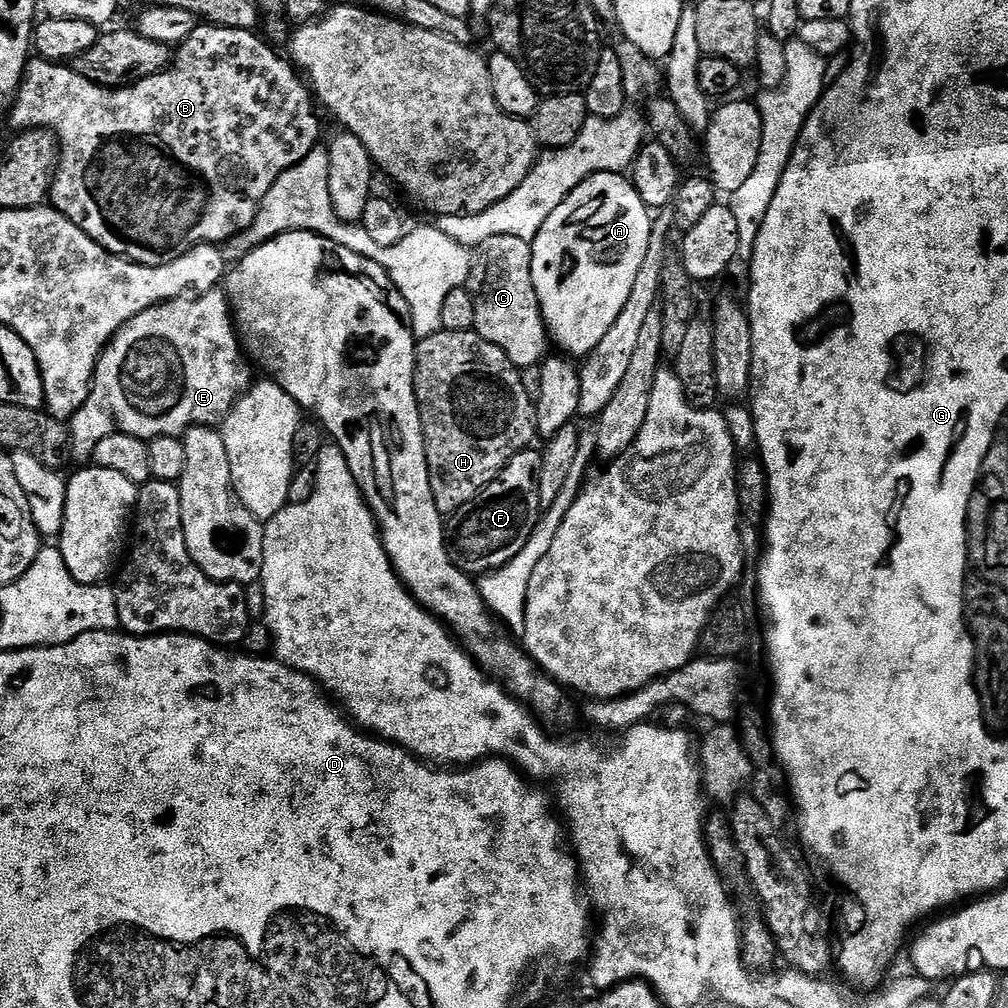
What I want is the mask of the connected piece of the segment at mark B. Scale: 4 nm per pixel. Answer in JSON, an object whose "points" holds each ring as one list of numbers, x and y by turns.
{"points":[[201,23,194,30,194,34,190,34,190,38,186,38,175,49,174,55,171,57,170,66,164,71,142,78,136,84,125,84,119,88,105,88,103,84,95,84,90,82,90,78,86,78,82,74,78,74,67,63,53,62,43,58,29,59,28,67,24,70,24,80,20,83,19,90,16,91,16,103,13,104,10,113,10,121,16,127,16,130,27,130,29,128,47,128,56,134,56,139,60,146,60,163,56,165,56,179,52,182,52,190,50,193,51,207,63,214,70,222,74,222,74,226,81,228,94,242,98,242,108,251,109,256,120,256,123,260,133,260,135,264,142,266,166,266,170,262,174,262,178,258,182,258,192,248,197,248,203,244,213,246,223,245,223,240,228,240,231,236,239,237,248,231,249,226,256,221,256,215,260,209,260,203,266,198,266,194,270,194,270,188,274,186,274,182,278,182,278,178,286,170,290,170,298,162,302,162,302,158,306,158,306,154,310,154,321,143,320,140,320,120,316,117,316,112,312,109,314,105,314,96,310,91,309,85,302,79,301,73,287,59,284,60,267,44,264,40,256,37,255,31,247,32,246,30,234,30,233,28,221,28,218,24]]}

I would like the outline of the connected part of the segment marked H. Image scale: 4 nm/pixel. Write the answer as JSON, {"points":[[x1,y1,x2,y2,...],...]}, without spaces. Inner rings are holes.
{"points":[[475,330,470,332,446,332,438,331,429,336,423,337,416,345,416,369,414,370,414,390,416,401,420,411,420,421,424,431,424,445,426,446,426,462,430,474,430,490,434,494,434,502,438,506,441,516,450,518,463,504,470,504,474,497,483,492,484,487,498,478,502,469,510,463,513,458,529,447,531,440,537,439,536,434,536,406,526,394,526,386,522,386,520,377,521,369,510,362,510,358,494,342,486,342]]}

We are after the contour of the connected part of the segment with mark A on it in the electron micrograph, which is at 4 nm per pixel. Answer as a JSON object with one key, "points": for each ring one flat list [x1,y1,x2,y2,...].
{"points":[[599,172,586,178,564,199,562,206,558,206,558,210,546,218,542,230,538,230,530,242,532,273,534,290,544,315,544,326,555,347,556,344,560,347,557,349,572,358,587,358,609,333,634,290,642,262,646,262,653,219,653,213,642,202,631,179,618,172]]}

